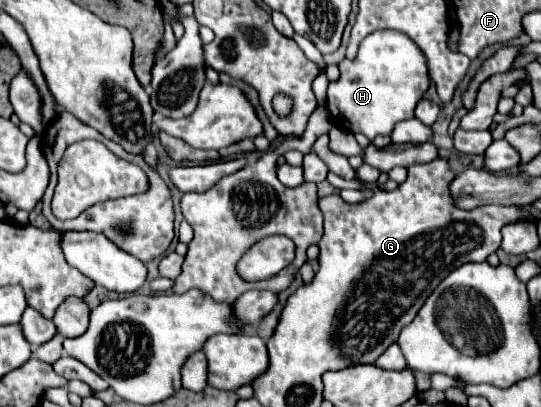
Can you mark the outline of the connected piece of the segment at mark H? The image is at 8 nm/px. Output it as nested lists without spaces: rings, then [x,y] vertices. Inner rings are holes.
[[[376,31],[368,35],[360,43],[358,57],[354,61],[344,59],[338,67],[340,67],[340,79],[336,83],[330,83],[328,87],[328,111],[334,123],[340,125],[340,115],[342,115],[344,129],[352,133],[362,133],[370,141],[378,135],[390,135],[396,123],[404,119],[412,119],[414,107],[422,99],[424,91],[428,89],[428,81],[430,81],[424,55],[404,33],[398,33],[398,31]]]

